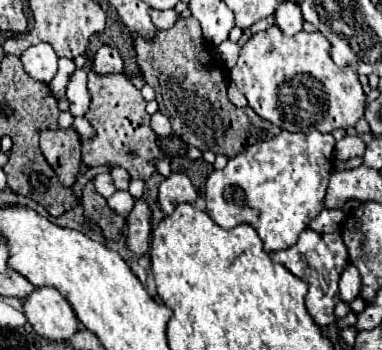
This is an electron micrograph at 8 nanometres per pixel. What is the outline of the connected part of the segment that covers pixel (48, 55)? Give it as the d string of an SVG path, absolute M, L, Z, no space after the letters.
M39 43L29 47L21 55L25 71L37 81L51 81L57 73L57 53L49 43Z

